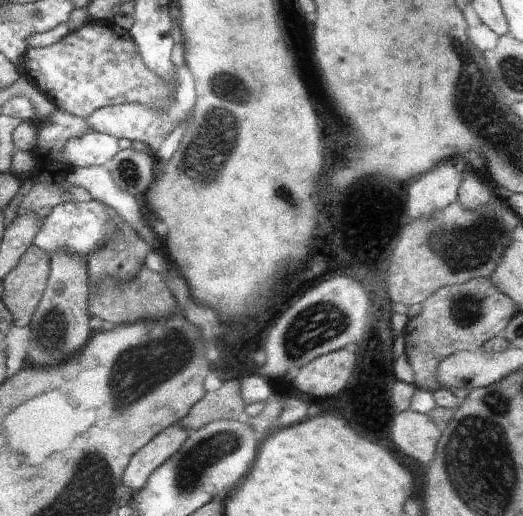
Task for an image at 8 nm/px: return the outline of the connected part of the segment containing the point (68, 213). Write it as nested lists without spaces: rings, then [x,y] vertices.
[[[97,200],[87,203],[65,202],[55,206],[44,218],[42,228],[35,234],[33,244],[45,250],[50,256],[57,248],[68,249],[71,253],[86,257],[99,248],[111,237],[114,224],[111,222],[110,210]]]

